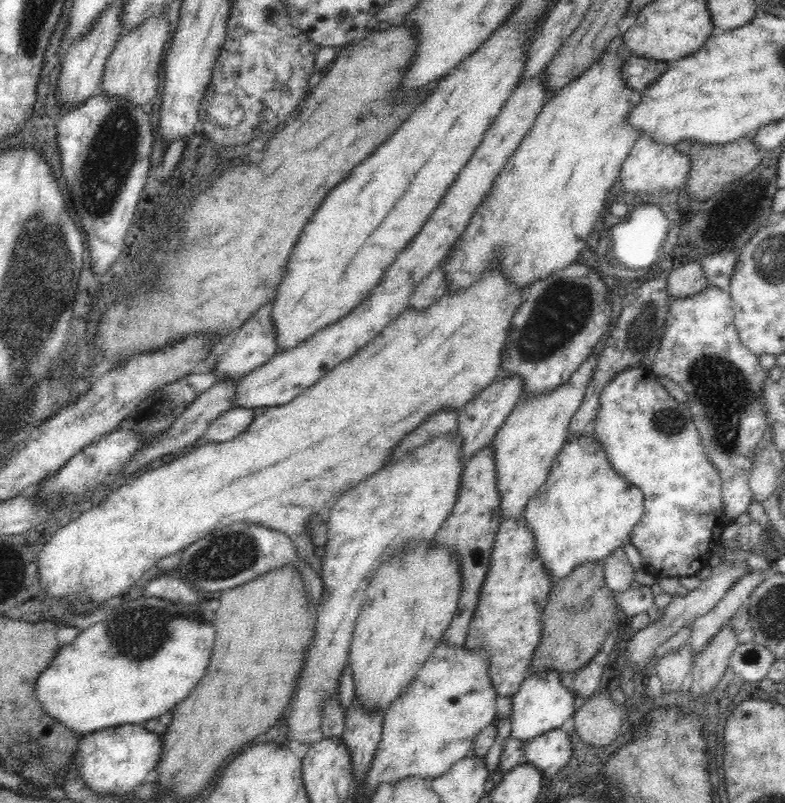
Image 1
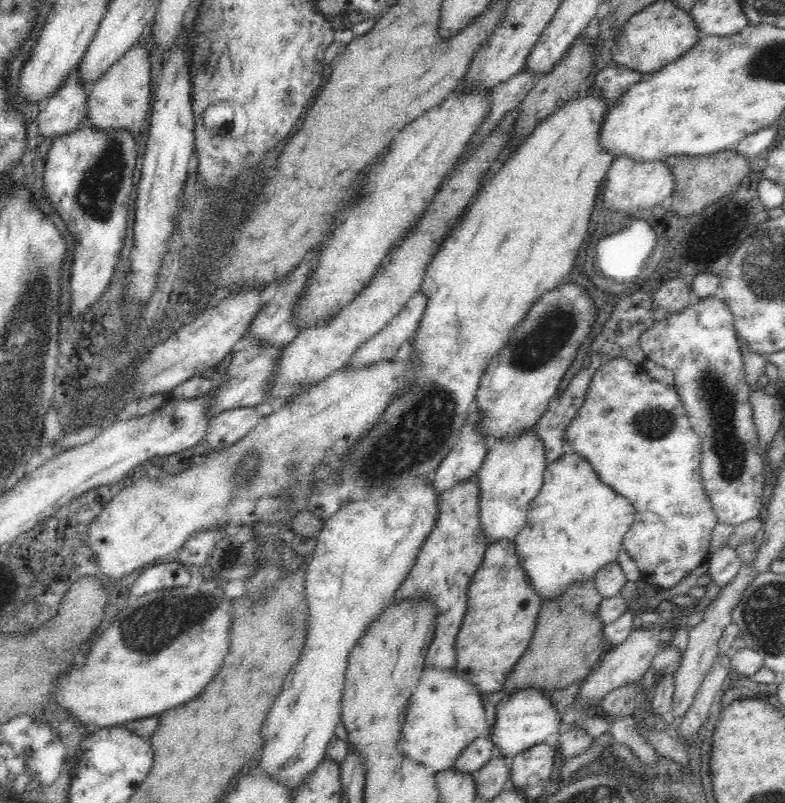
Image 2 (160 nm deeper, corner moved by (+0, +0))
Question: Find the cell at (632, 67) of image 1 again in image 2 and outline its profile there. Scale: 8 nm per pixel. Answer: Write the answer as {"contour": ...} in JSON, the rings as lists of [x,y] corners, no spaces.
{"contour":[[[605,67],[592,76],[591,92],[598,93],[604,101],[614,101],[622,96],[628,86],[642,80],[643,75],[626,67]]]}

